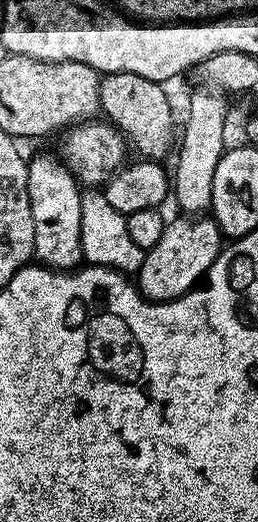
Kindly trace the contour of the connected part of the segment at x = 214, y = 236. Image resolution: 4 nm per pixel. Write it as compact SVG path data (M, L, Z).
M180 218L184 219L165 222L158 245L147 251L138 272L141 295L154 303L168 303L192 290L207 276L210 265L214 265L222 250L220 224L215 218Z

